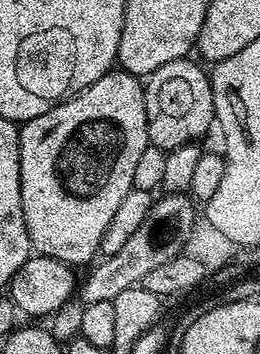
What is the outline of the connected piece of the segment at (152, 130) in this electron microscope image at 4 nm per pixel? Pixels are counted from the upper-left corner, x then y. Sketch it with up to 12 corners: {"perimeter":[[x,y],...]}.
{"perimeter":[[190,57],[145,82],[147,140],[198,143],[215,122],[208,71]]}

